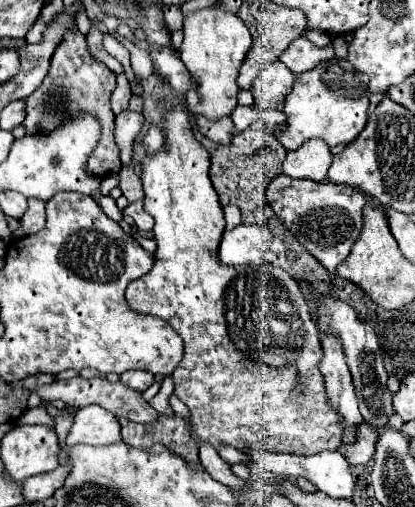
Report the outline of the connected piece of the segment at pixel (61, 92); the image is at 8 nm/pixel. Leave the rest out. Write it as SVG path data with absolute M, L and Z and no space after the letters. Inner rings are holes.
M69 28L59 46L55 48L55 54L51 56L51 68L43 84L25 98L27 116L23 126L27 134L49 134L51 130L59 128L63 120L91 114L101 124L101 138L87 158L87 174L95 178L105 178L107 174L121 170L119 150L113 138L115 116L109 108L109 96L113 90L115 90L115 74L89 54L85 36L77 28Z

